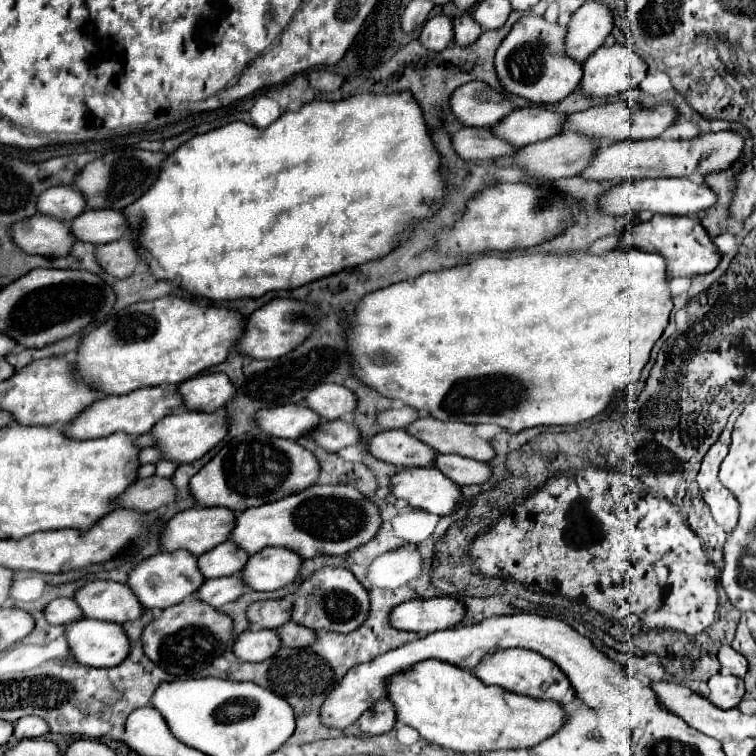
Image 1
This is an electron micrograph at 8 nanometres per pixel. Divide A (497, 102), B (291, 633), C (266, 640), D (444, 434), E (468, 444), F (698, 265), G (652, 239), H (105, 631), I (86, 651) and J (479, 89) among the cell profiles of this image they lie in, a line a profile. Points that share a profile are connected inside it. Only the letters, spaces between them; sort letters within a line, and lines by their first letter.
A J
B
C
D E
F G
H I

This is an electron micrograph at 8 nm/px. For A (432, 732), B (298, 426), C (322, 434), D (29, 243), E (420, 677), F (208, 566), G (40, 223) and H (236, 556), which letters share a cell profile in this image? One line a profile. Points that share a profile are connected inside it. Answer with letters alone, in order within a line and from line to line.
A E
B
C
D G
F H

